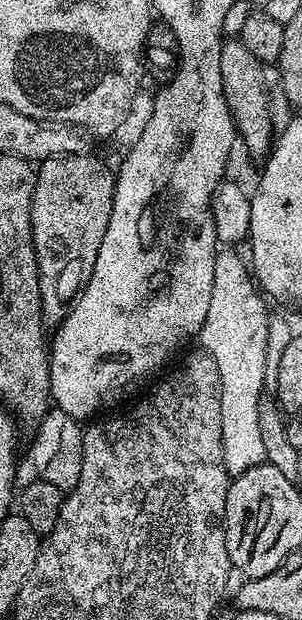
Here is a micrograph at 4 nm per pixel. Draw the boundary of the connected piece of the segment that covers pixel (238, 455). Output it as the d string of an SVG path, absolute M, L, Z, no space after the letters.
M220 249L213 264L213 296L209 296L209 313L197 338L203 341L202 349L221 372L221 444L223 463L231 476L244 474L249 468L267 462L265 440L261 440L259 402L265 396L267 337L273 318L267 315L263 300L252 267L243 262L234 249Z

